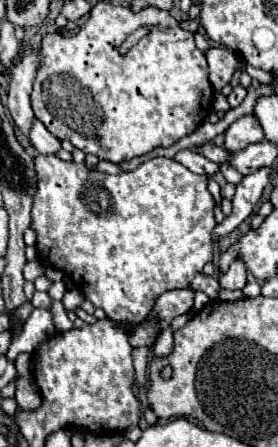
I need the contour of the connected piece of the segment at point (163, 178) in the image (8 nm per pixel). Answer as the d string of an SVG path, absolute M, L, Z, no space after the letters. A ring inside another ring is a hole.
M35 156L35 172L37 172L37 190L33 196L33 210L31 210L31 230L35 230L37 234L37 250L39 254L47 256L49 264L61 272L65 272L67 276L71 276L71 280L75 282L75 286L83 292L83 296L87 300L93 302L95 308L103 308L107 318L115 320L115 322L143 322L145 316L151 312L153 308L153 300L163 294L165 290L173 290L173 288L185 288L191 284L191 280L195 278L197 272L203 270L203 266L213 258L213 240L211 240L211 230L215 226L215 216L213 216L213 196L207 190L207 178L193 174L189 168L185 168L183 164L179 164L177 160L171 158L153 158L143 162L137 170L133 172L123 172L117 176L99 176L95 170L89 170L83 164L75 164L75 162L63 162L57 156ZM99 190L105 190L109 194L109 206L107 210L99 208L99 210L91 210L91 200L95 200L95 194Z

